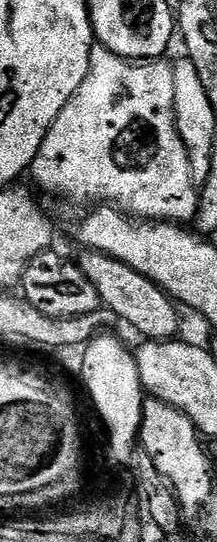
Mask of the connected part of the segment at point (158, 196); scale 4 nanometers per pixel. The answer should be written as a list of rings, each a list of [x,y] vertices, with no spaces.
[[[94,46],[89,55],[89,65],[87,66],[87,78],[83,78],[83,86],[75,90],[75,94],[63,106],[59,118],[47,130],[47,138],[43,138],[43,146],[39,146],[39,154],[35,154],[31,177],[45,192],[50,192],[53,196],[62,196],[65,200],[70,200],[73,204],[96,205],[104,202],[109,206],[116,206],[122,212],[140,218],[145,222],[185,222],[181,220],[196,221],[197,218],[197,198],[199,195],[198,185],[193,183],[191,178],[191,162],[187,158],[187,148],[183,146],[183,138],[179,138],[179,130],[175,122],[175,110],[173,102],[175,100],[175,82],[173,78],[173,65],[164,59],[158,58],[148,62],[134,62],[124,60],[122,56],[117,56],[111,50]]]

